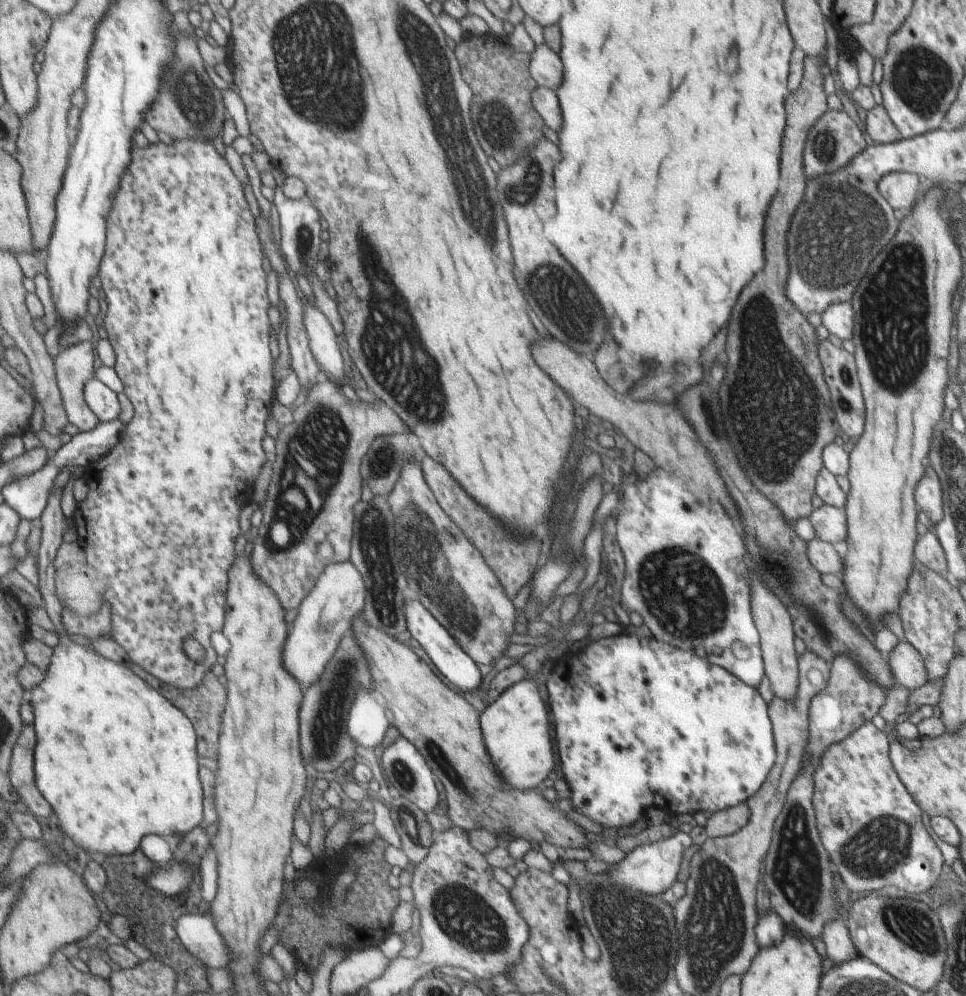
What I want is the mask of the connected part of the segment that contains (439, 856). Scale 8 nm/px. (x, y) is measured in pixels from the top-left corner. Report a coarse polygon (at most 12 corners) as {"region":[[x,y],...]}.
{"region":[[454,826],[410,887],[435,972],[507,976],[530,927]]}

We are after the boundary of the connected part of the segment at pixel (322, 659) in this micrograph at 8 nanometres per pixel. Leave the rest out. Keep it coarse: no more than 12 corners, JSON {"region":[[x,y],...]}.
{"region":[[350,561],[327,564],[283,648],[301,686],[321,681],[364,585]]}

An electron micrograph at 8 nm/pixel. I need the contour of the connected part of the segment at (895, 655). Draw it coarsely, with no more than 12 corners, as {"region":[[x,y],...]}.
{"region":[[898,641],[885,658],[909,692],[928,680],[922,656]]}

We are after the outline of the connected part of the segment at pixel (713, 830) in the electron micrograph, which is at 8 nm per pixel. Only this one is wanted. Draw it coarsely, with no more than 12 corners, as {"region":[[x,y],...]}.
{"region":[[746,802],[719,810],[705,822],[708,838],[729,836],[749,817]]}

